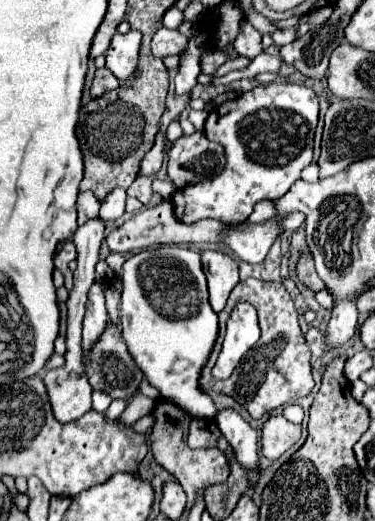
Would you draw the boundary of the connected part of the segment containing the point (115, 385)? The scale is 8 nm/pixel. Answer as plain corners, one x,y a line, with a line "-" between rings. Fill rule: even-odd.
113,324
105,326
105,332
101,334
101,340
91,348
89,356
87,356
87,378
89,384
93,386
93,390
105,392
111,398
129,398
133,396
133,392
137,390
143,372
135,366
131,354
127,352
127,346
119,334
119,328
113,328

